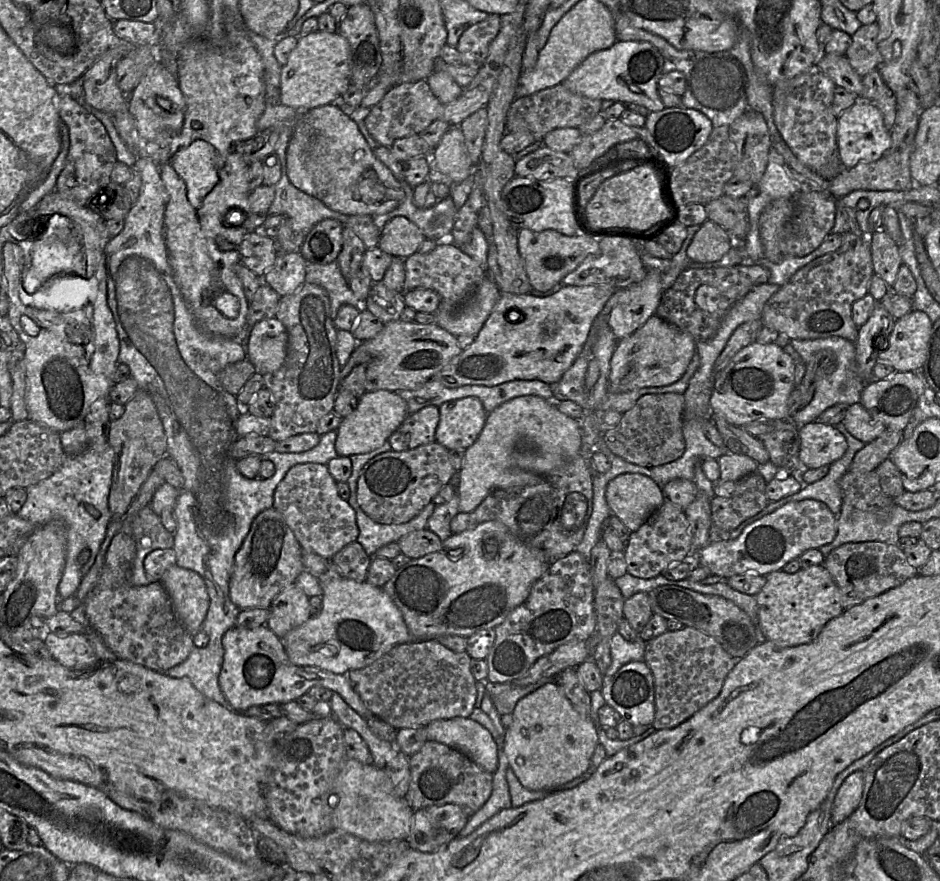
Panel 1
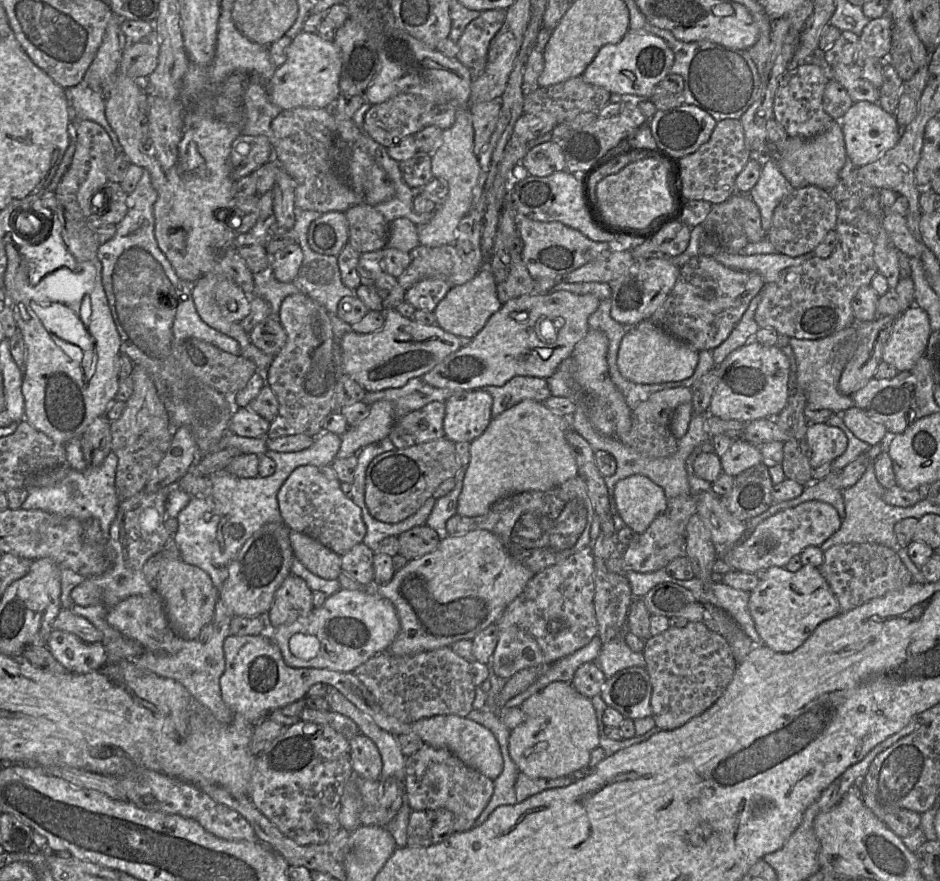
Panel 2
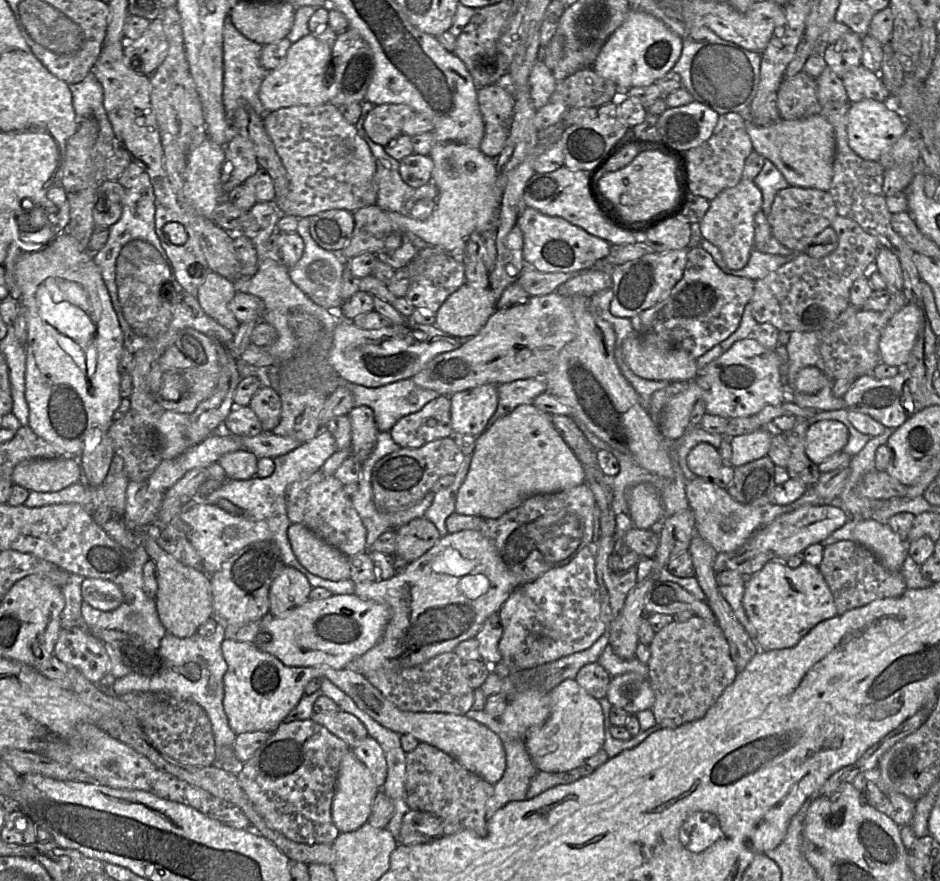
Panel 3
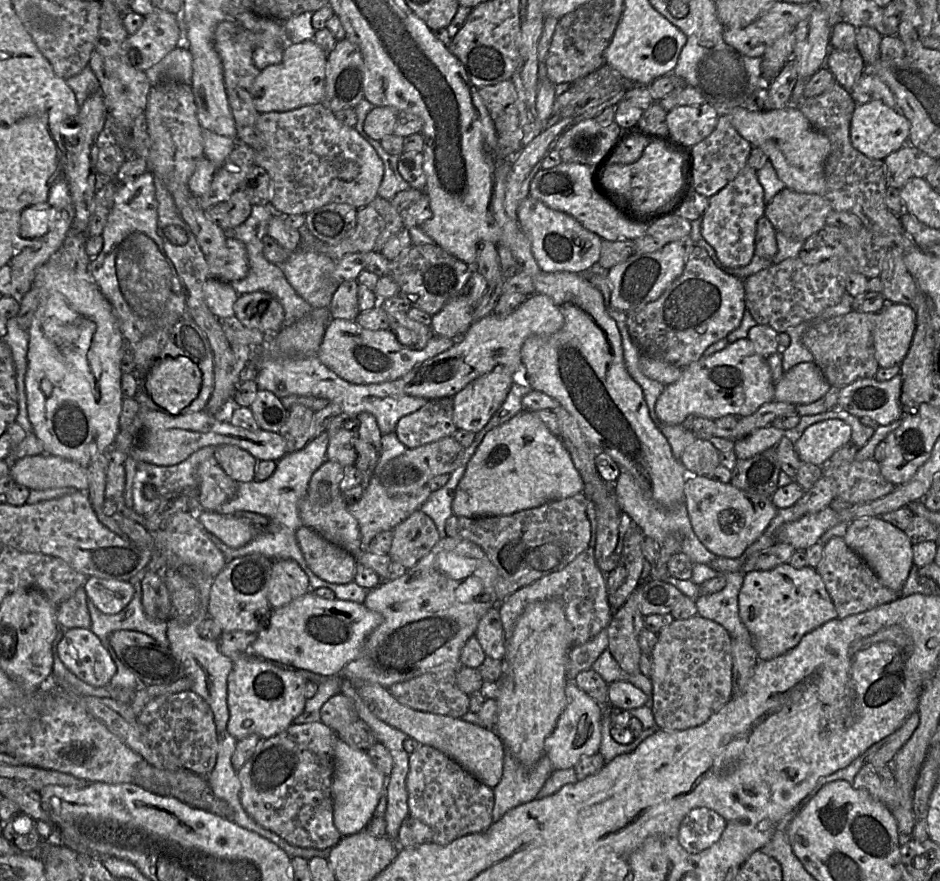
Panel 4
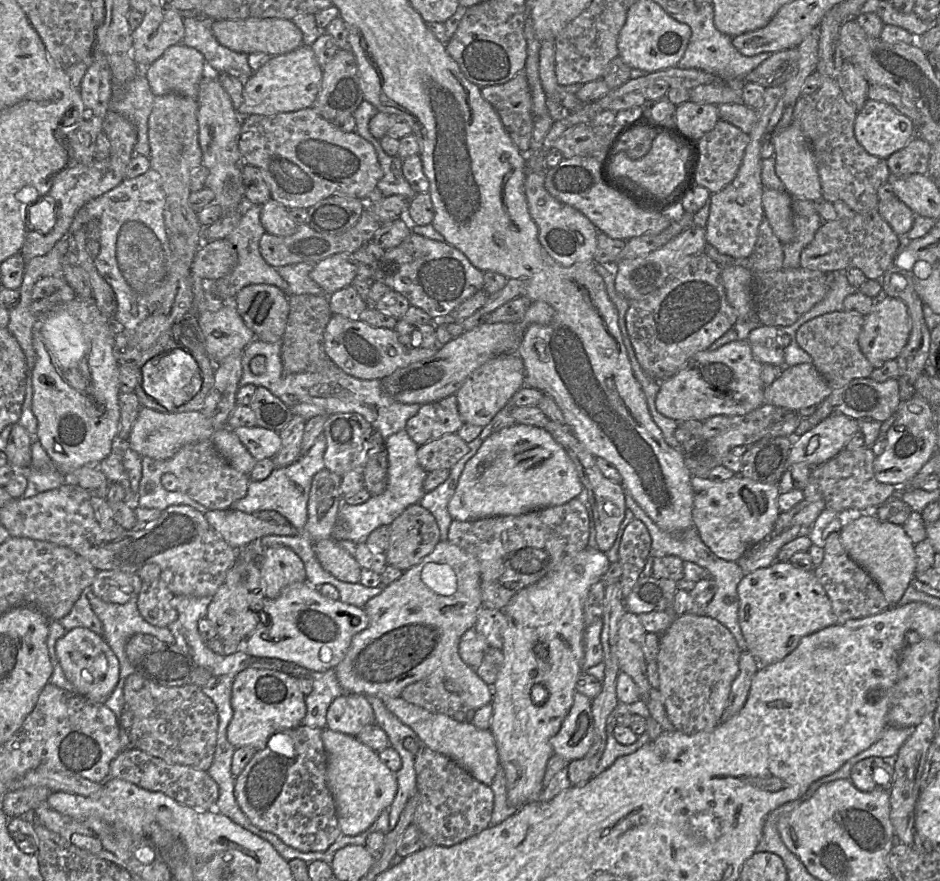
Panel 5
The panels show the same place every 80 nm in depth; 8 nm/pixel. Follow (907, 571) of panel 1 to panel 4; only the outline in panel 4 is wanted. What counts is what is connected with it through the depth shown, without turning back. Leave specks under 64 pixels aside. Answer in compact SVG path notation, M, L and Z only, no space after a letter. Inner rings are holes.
M833 537L823 546L822 559L814 569L825 584L838 619L865 612L900 597L900 592L893 591L881 583L865 560L850 548L842 537Z

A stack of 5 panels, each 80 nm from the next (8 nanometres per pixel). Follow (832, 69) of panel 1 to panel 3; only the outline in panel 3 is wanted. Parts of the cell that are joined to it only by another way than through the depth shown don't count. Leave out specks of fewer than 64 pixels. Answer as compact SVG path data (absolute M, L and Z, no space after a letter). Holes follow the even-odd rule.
M862 64L842 75L841 80L850 103L865 99L891 103L890 93L882 82L879 73L869 71Z

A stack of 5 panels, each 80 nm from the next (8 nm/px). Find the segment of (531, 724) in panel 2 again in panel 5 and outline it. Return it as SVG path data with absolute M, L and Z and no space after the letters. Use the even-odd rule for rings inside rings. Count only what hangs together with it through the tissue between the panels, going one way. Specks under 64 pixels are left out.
M576 691L573 705L564 719L559 732L551 738L550 744L556 755L568 762L585 758L594 742L594 719L592 714L592 700Z

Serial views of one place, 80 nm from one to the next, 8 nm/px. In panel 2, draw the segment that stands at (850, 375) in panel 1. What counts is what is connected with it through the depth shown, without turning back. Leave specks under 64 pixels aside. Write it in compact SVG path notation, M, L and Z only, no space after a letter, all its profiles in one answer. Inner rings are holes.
M854 318L850 326L821 339L790 338L789 345L795 354L797 364L797 389L804 391L807 396L805 415L808 412L823 409L831 410L834 413L843 413L854 406L852 397L842 394L838 389L840 377L846 365L838 364L836 359L833 359L833 350L844 339L854 333L855 323Z

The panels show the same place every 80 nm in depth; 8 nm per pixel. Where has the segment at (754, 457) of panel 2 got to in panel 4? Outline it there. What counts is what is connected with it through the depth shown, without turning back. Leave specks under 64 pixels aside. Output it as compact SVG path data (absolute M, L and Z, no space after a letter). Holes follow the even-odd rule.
M772 425L759 428L748 436L734 441L733 451L738 460L749 459L771 447L785 436L786 431Z

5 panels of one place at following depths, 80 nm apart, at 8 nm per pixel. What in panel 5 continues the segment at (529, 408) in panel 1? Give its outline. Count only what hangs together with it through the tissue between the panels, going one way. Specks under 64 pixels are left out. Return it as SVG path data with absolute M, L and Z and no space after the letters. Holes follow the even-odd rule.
M515 423L488 436L476 454L468 460L448 503L448 512L453 520L459 521L495 516L517 516L563 505L577 498L583 488L573 461L563 446L545 428Z

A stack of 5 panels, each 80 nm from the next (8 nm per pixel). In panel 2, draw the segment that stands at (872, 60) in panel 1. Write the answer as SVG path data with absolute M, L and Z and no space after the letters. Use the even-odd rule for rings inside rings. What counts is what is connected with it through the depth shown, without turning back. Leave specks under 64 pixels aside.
M888 14L870 20L859 35L857 65L863 65L868 58L886 60L892 41L893 21Z

